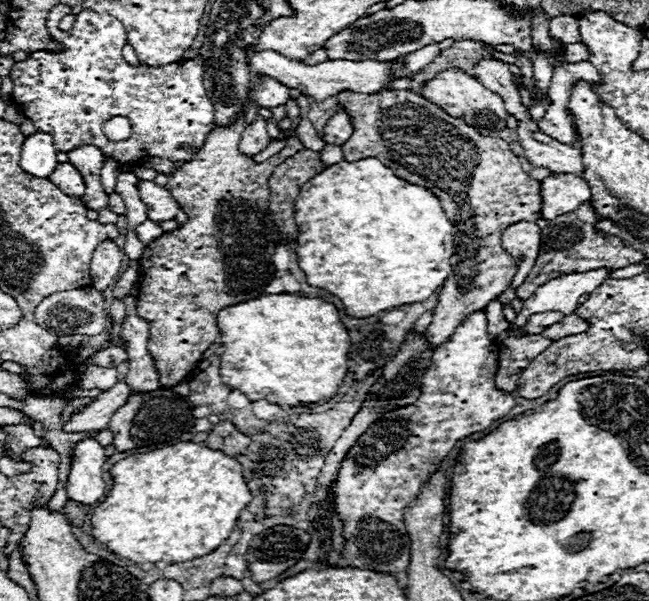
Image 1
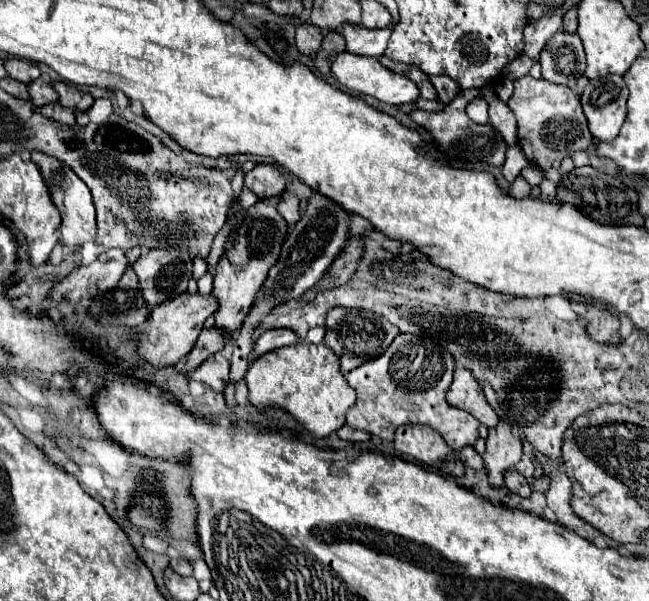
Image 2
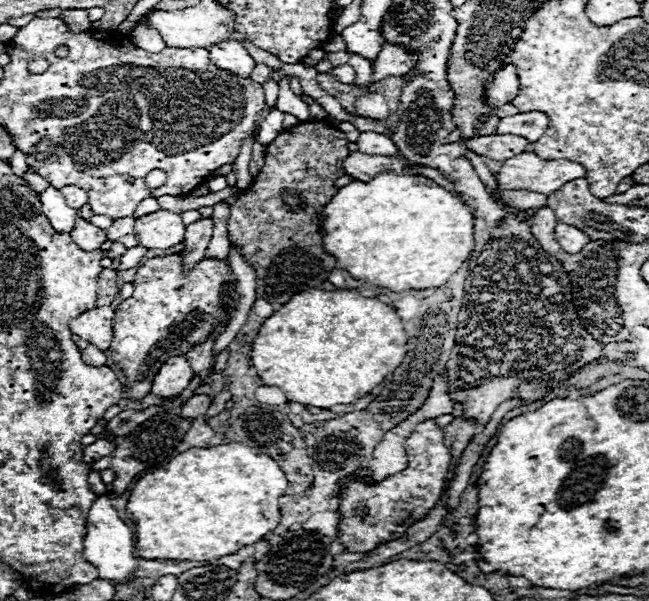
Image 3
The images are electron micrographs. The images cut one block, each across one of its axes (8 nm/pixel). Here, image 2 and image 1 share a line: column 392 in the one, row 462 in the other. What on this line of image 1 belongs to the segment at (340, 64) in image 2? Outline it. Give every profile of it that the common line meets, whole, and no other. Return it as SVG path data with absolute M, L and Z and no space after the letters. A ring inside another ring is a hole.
M86 438L76 444L66 484L70 500L92 506L106 496L108 488L102 478L104 462L106 462L104 448L98 444L98 440Z

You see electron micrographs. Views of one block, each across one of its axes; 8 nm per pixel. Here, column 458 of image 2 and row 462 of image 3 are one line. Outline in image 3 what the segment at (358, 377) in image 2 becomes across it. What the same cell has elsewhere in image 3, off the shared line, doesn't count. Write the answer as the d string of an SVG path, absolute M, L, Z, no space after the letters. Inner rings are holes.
M426 420L418 424L414 434L406 440L406 454L408 454L408 468L388 476L380 484L372 486L364 478L360 482L346 482L340 488L340 542L346 546L348 552L370 552L384 542L396 540L404 536L406 524L420 520L428 508L440 498L446 472L450 466L450 452L444 444L444 430L436 426L434 420ZM368 508L368 516L360 518L356 510Z

